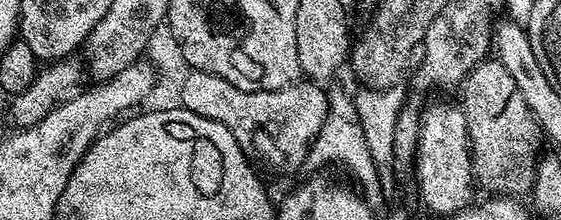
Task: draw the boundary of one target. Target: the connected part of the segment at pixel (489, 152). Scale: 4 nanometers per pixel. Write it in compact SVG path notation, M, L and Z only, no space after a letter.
M498 60L478 62L461 87L461 105L467 118L472 172L474 181L484 186L488 195L530 195L535 185L535 166L541 157L539 145L545 135L533 116L525 96L517 92L513 76L509 76L505 64Z

